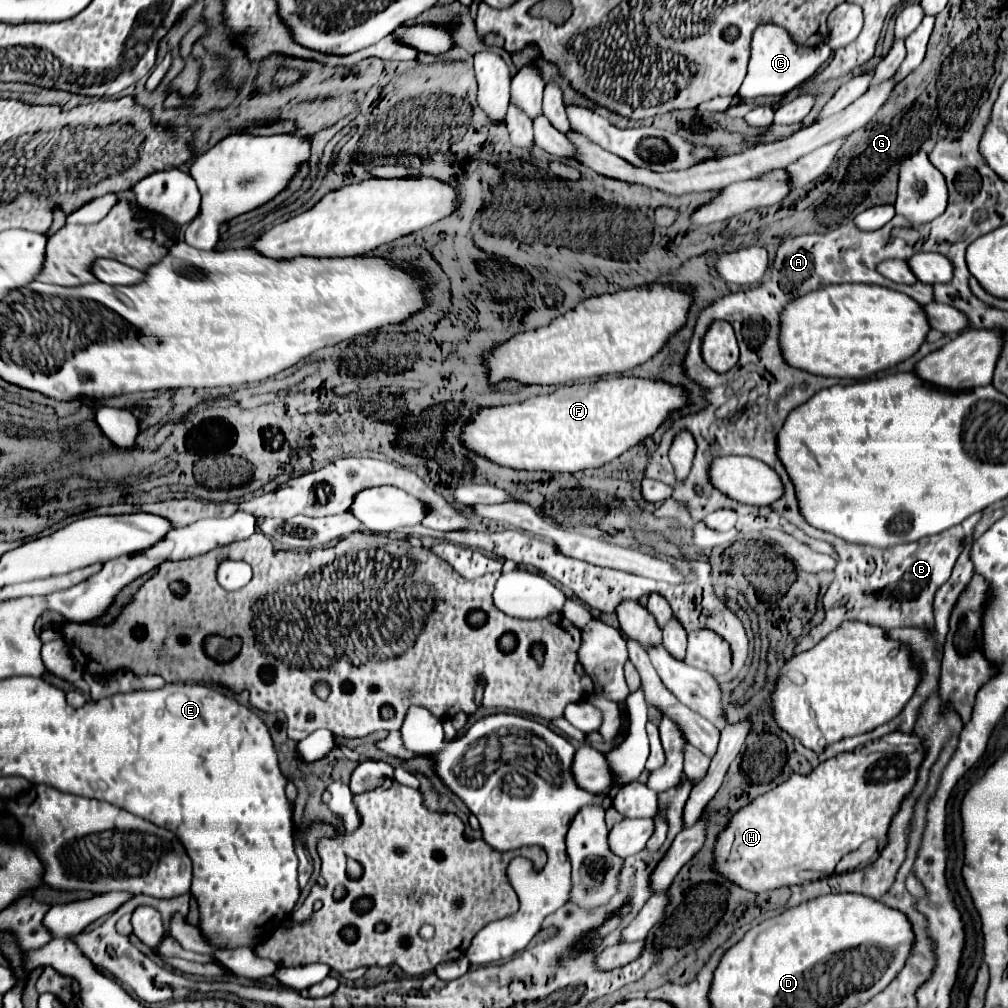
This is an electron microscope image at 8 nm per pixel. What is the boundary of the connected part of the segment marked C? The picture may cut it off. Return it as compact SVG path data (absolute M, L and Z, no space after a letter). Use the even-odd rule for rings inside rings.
M760 25L750 43L750 59L747 75L739 88L740 99L754 97L782 97L798 87L802 81L810 79L822 63L830 57L830 47L826 43L816 47L804 47L792 43L792 37L784 31L784 27L776 25Z

